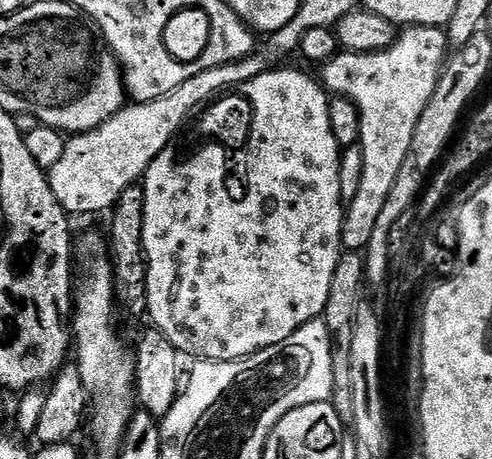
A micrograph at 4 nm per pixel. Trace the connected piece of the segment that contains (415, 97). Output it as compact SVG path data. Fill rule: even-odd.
M413 25L405 28L388 49L373 53L340 51L324 62L322 84L325 90L349 97L360 112L358 144L364 156L364 166L362 183L358 183L358 195L354 195L354 199L346 205L340 236L340 244L345 250L367 250L378 215L382 215L382 207L386 207L394 179L398 179L398 171L402 171L402 163L410 151L418 119L422 119L430 99L436 93L436 84L445 68L449 49L448 35L443 28Z

